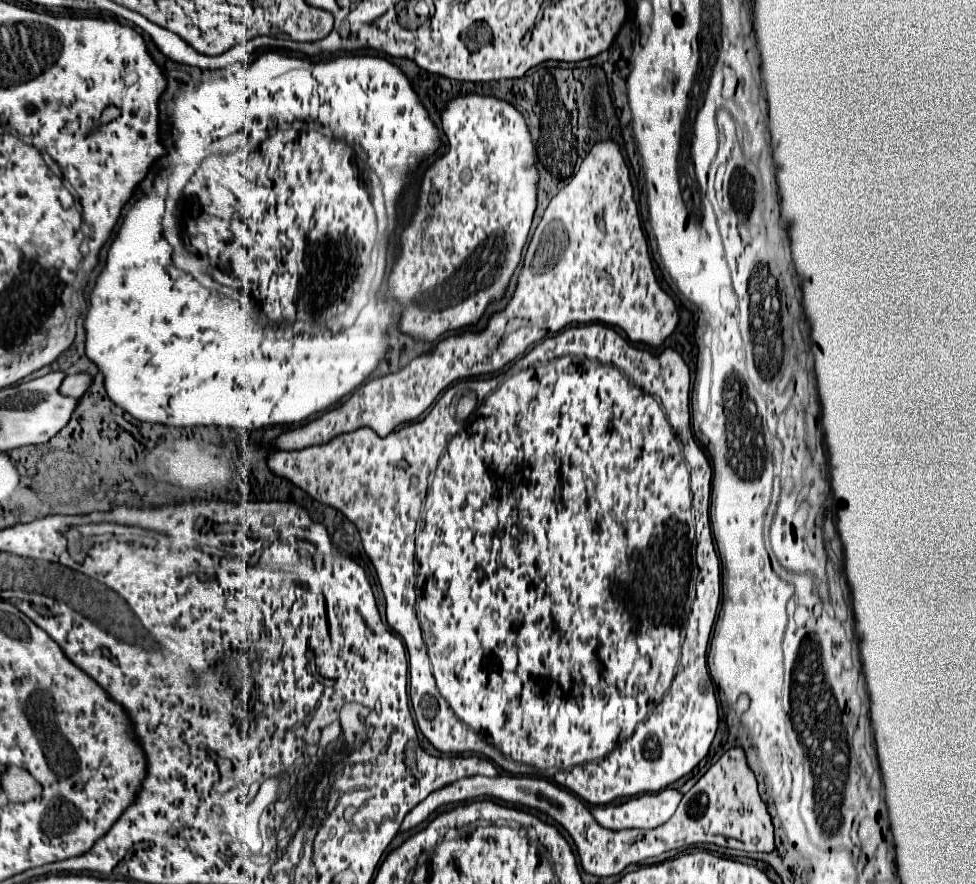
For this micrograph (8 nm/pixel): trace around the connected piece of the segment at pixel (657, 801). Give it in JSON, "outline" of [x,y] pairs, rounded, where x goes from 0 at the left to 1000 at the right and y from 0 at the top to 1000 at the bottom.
{"outline":[[[681,891],[673,898],[659,898],[632,912],[603,912],[608,925],[624,939],[638,937],[673,937],[692,921],[700,898],[692,891]]]}

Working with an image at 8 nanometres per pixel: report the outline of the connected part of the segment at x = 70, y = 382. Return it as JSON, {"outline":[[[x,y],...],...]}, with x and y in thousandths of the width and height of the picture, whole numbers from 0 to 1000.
{"outline":[[[75,423],[75,425],[69,425],[63,434],[63,443],[69,446],[69,448],[77,448],[77,450],[83,450],[91,437],[95,432],[95,425],[93,423]]]}

